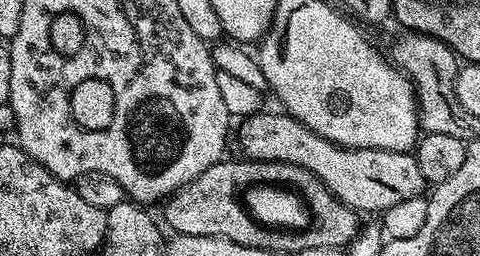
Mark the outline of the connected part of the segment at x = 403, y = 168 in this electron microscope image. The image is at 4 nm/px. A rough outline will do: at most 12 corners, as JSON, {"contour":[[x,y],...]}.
{"contour":[[285,112],[237,126],[241,156],[312,171],[355,211],[427,192],[413,152],[345,149]]}

